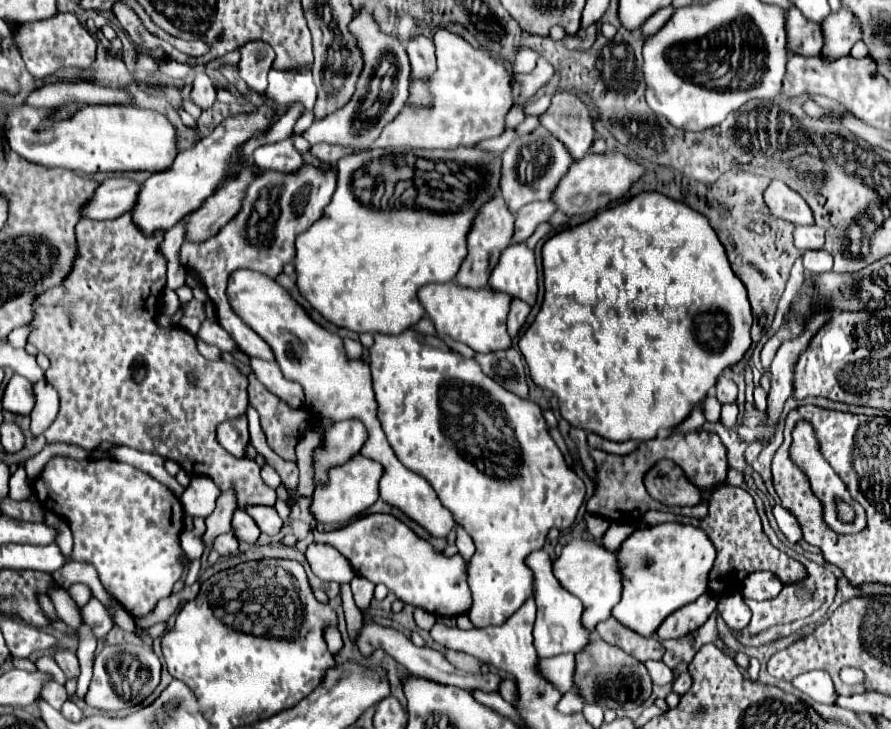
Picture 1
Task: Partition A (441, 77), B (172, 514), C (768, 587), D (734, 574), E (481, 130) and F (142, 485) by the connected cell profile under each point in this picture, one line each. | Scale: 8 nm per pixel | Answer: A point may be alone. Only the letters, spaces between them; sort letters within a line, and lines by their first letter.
A E
B F
C
D

